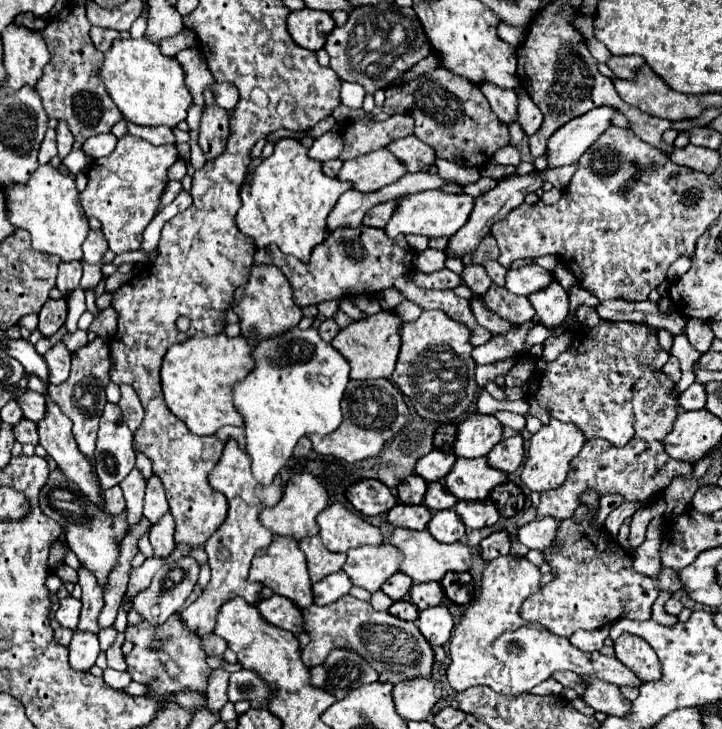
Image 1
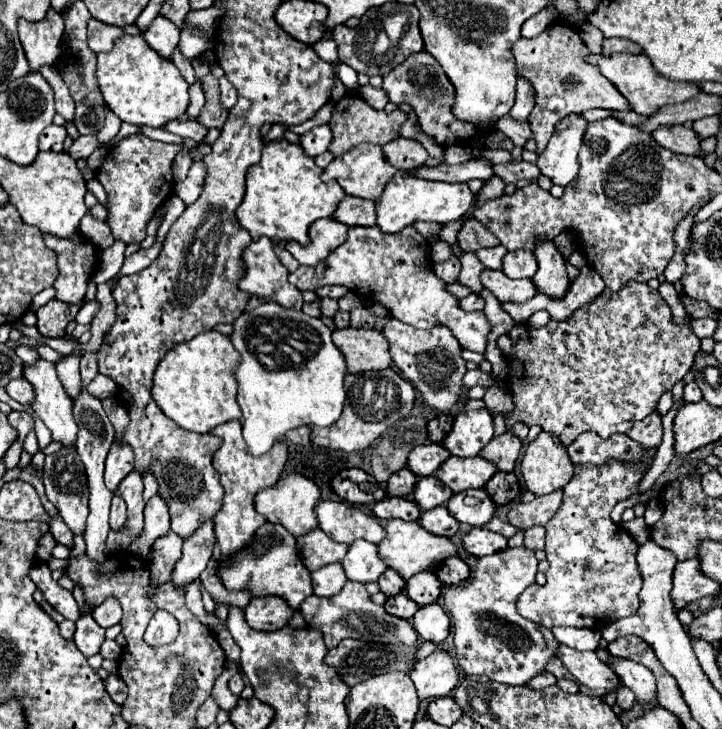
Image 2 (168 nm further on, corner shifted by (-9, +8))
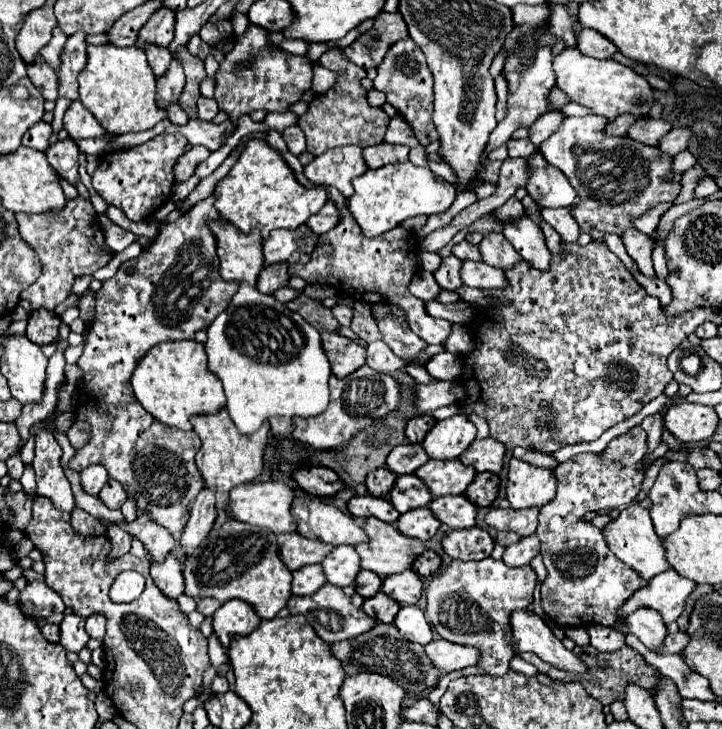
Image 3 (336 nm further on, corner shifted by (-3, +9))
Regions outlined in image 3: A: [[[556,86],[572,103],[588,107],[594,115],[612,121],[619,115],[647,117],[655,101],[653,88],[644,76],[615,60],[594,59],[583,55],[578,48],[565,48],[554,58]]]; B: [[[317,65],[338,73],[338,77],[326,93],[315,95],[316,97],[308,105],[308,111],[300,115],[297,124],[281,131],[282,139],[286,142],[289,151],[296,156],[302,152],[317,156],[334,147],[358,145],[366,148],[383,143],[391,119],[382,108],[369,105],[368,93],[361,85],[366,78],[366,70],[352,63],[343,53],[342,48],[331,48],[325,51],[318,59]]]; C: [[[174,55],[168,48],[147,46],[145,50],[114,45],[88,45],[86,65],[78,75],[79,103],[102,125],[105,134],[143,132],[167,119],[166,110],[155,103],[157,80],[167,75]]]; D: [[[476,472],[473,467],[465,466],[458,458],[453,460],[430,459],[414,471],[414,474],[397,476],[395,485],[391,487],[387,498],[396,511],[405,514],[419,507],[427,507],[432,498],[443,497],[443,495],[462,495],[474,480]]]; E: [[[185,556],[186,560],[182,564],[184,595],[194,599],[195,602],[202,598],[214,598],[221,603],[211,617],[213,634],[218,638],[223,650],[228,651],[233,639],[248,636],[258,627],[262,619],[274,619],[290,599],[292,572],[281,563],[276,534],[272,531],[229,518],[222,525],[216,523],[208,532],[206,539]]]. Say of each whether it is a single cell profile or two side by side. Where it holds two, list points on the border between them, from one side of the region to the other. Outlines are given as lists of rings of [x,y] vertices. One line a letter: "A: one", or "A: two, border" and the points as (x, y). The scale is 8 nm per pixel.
A: one
B: two, border (298, 123), (304, 135), (306, 151)
C: two, border (145, 50), (146, 62), (156, 80)
D: two, border (412, 474), (415, 474), (423, 482), (433, 497)
E: two, border (221, 604), (230, 599), (239, 598), (247, 602), (261, 619)

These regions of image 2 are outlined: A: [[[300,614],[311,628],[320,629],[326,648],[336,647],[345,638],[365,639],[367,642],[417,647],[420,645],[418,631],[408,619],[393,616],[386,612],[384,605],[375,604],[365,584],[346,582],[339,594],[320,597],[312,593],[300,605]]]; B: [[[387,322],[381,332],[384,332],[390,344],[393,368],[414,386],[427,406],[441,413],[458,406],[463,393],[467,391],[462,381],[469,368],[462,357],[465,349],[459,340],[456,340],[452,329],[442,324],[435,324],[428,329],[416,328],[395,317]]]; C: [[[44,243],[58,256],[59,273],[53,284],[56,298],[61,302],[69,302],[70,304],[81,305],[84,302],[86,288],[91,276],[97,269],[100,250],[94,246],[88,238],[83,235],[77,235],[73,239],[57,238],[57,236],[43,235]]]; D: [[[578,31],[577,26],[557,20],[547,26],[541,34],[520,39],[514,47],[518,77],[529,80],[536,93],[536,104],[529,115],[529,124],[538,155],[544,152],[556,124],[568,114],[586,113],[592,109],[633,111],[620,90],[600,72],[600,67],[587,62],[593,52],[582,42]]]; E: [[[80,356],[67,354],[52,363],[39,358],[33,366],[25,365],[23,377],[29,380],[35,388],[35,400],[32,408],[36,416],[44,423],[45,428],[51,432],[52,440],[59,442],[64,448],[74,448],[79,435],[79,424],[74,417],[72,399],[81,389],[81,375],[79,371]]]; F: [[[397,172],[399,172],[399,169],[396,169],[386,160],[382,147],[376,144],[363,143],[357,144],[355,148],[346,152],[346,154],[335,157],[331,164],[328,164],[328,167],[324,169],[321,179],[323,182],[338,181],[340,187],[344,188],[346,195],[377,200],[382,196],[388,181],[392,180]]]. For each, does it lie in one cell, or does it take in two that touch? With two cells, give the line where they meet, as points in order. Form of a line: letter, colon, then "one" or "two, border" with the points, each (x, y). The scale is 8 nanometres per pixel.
A: one
B: one
C: one
D: one
E: two, border (55, 363), (54, 367), (57, 377), (71, 399)
F: one

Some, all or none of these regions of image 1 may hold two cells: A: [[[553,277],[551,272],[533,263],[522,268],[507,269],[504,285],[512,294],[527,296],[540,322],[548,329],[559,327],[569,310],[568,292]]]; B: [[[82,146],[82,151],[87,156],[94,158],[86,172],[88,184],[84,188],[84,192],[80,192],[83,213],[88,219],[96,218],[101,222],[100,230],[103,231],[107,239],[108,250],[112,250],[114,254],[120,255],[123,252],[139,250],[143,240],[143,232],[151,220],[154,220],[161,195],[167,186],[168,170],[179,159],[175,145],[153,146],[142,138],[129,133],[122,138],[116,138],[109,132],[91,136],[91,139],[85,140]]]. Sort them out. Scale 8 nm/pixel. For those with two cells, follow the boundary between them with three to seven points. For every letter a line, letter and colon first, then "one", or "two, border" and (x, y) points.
A: two, border (554, 279), (541, 290), (533, 291), (527, 296)
B: two, border (118, 138), (112, 151), (94, 159)

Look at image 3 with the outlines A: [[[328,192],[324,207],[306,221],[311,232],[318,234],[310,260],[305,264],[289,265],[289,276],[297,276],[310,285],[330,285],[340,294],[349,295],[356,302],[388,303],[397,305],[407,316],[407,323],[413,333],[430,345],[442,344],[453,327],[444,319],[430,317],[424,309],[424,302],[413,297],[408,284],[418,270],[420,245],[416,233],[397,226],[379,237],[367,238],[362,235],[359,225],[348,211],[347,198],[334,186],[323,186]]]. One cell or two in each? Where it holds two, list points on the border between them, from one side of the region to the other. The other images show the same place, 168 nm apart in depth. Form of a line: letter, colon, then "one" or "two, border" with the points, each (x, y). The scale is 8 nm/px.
A: two, border (329, 201), (337, 209), (338, 219), (332, 227), (319, 236)

